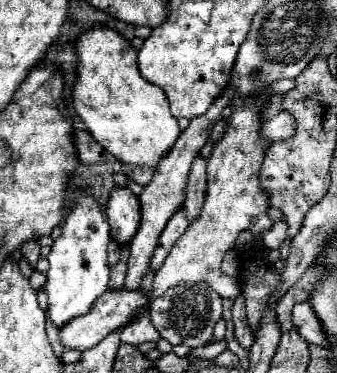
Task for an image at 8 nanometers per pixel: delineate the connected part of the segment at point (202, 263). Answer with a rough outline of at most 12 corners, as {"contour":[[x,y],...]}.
{"contour":[[269,84],[233,94],[207,160],[199,220],[154,272],[151,296],[205,282],[241,294],[221,260],[273,226],[259,168]]}

